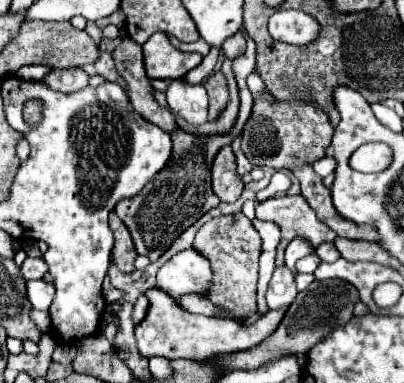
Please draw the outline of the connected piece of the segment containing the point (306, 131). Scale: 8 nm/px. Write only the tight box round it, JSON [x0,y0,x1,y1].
[242,98,376,240]

